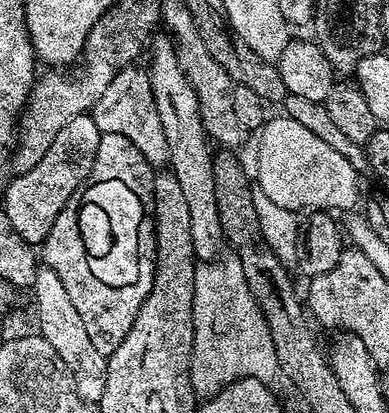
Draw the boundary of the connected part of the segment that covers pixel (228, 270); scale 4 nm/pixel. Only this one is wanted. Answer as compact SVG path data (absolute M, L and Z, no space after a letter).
M217 257L211 261L201 262L194 273L192 387L200 397L216 395L226 384L234 382L235 379L251 377L268 381L271 380L271 375L277 374L278 371L272 338L268 335L268 325L264 320L264 314L260 312L260 307L250 293L239 258L224 258Z

